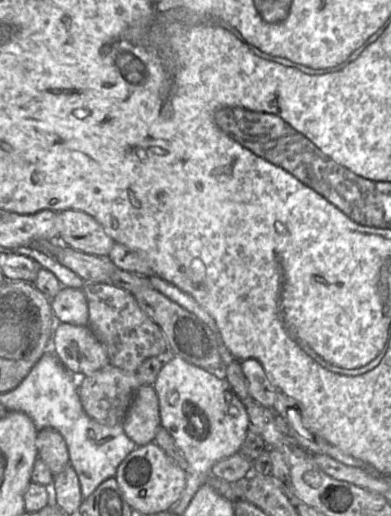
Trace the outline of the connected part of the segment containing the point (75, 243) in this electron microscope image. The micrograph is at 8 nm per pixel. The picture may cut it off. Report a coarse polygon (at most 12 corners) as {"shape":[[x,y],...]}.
{"shape":[[83,211],[58,212],[60,243],[108,256],[115,241]]}

